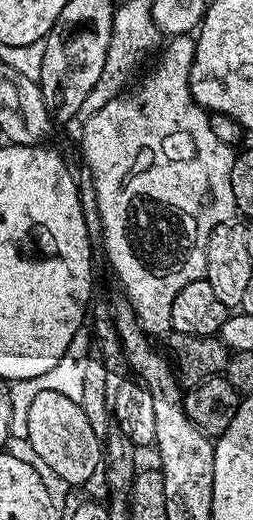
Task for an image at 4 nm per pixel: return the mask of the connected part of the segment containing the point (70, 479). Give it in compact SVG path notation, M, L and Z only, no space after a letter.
M40 392L40 396L32 400L32 408L28 408L28 436L25 441L34 449L33 457L70 486L88 481L97 470L99 473L104 462L103 443L96 432L92 432L92 424L88 424L82 405L68 400L68 396L60 396L60 392Z

